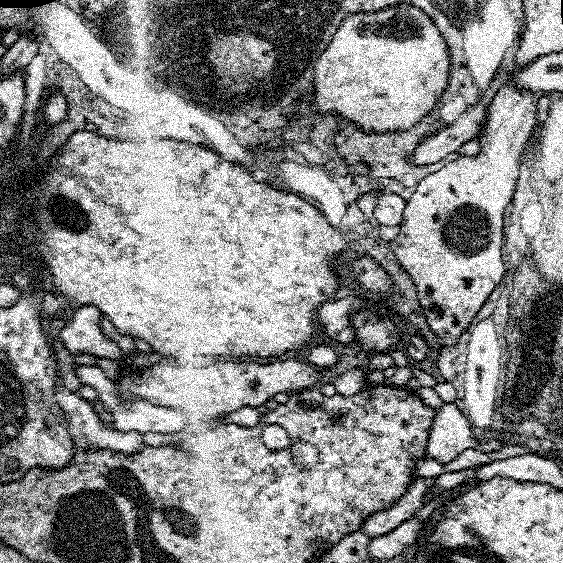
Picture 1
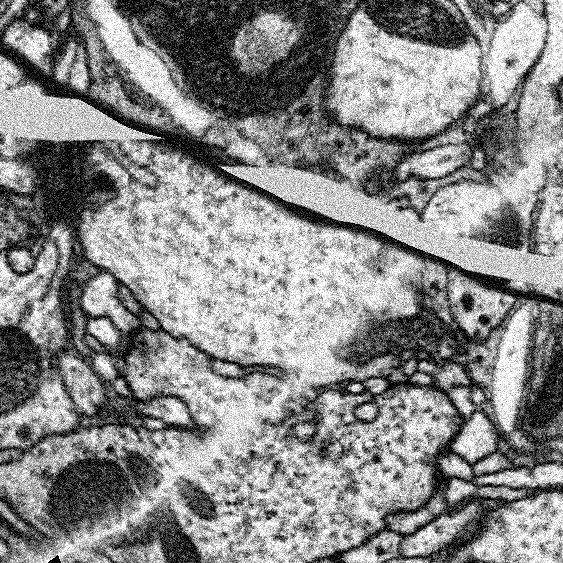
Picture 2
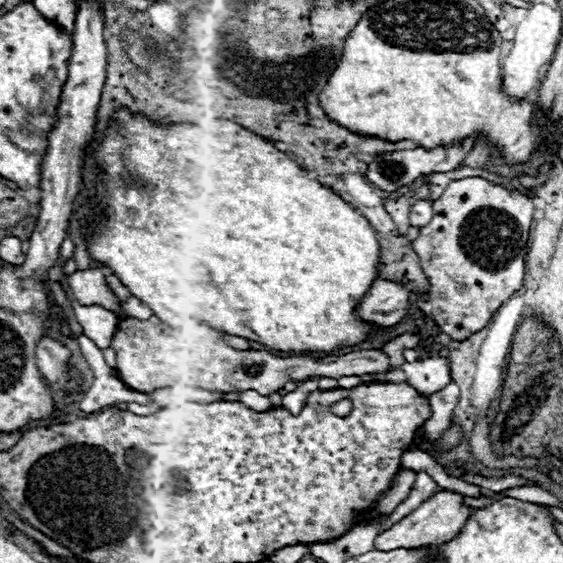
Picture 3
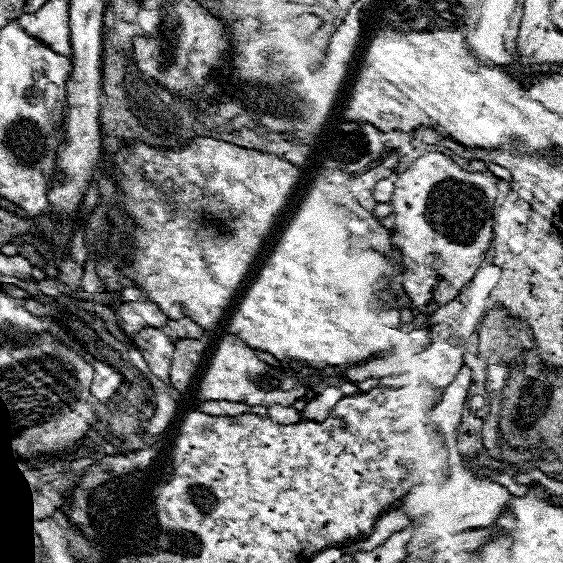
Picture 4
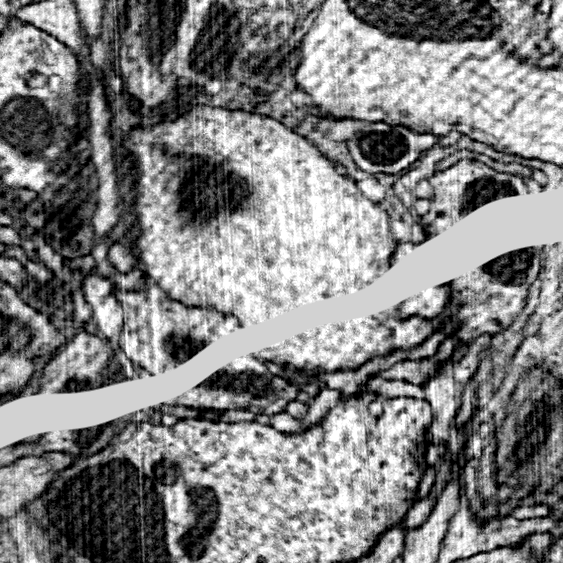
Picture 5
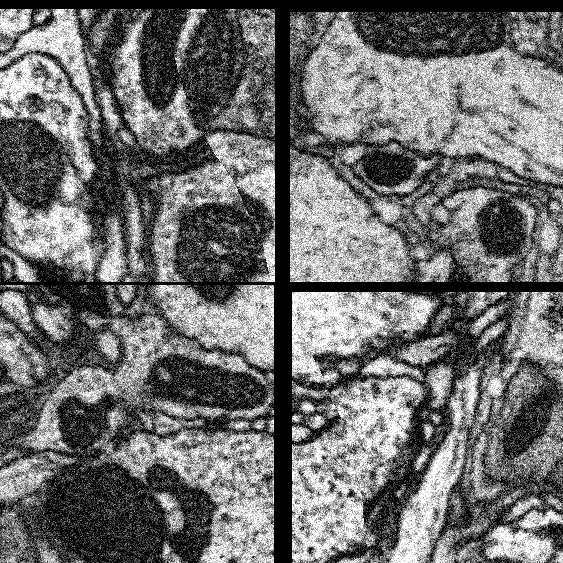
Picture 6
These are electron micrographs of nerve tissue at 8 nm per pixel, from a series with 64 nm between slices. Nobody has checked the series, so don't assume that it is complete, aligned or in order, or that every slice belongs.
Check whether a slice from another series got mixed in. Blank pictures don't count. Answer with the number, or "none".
none

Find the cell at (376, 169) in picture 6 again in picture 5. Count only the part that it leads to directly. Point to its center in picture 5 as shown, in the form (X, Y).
(381, 149)

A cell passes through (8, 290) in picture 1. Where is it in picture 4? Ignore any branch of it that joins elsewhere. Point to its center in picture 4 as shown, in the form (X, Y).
(19, 267)

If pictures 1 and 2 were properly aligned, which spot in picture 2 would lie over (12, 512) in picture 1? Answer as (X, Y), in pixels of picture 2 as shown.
(21, 481)

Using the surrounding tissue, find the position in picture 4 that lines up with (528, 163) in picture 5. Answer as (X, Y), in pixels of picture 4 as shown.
(497, 165)

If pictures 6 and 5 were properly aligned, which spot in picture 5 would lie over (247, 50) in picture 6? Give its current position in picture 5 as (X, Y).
(250, 33)

